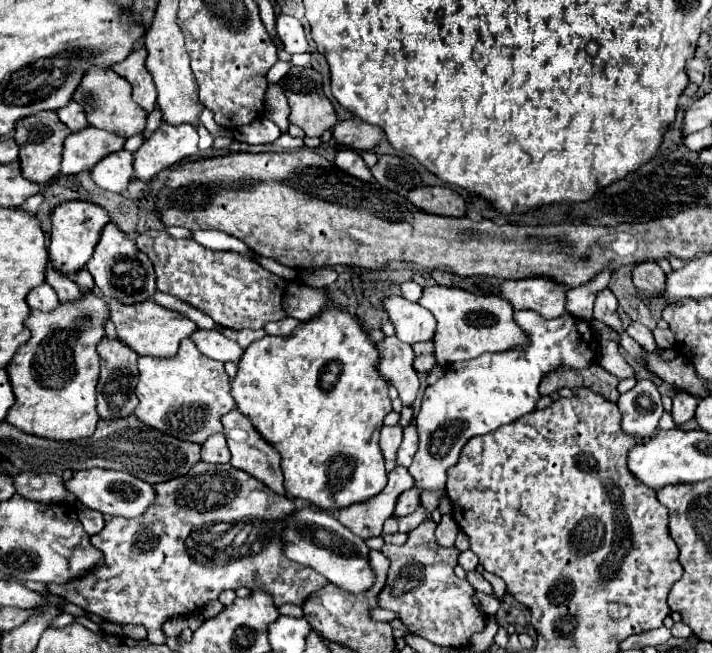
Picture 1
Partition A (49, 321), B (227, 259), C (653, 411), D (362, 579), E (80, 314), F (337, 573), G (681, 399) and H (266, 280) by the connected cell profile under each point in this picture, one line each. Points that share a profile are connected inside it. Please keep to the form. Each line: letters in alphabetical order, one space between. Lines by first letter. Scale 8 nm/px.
A E
B H
C
D F
G

